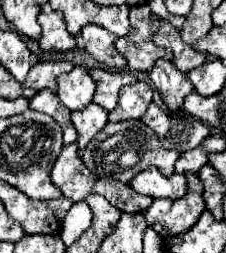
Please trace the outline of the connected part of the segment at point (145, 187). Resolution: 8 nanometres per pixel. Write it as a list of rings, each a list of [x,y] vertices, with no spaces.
[[[148,167],[146,171],[138,173],[132,181],[130,181],[132,189],[136,193],[142,195],[150,195],[150,197],[168,197],[168,199],[180,199],[186,195],[188,189],[188,181],[184,175],[174,173],[172,177],[164,177],[156,167]]]

